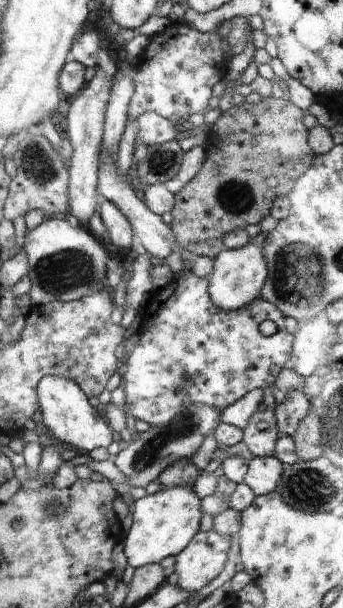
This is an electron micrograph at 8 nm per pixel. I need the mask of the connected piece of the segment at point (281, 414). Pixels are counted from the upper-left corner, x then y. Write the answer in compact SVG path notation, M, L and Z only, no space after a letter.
M297 390L297 392L289 392L287 400L283 404L277 404L275 410L277 410L277 420L279 420L281 436L295 438L301 422L311 412L311 404L309 404L309 398L305 398L305 394L301 394Z

